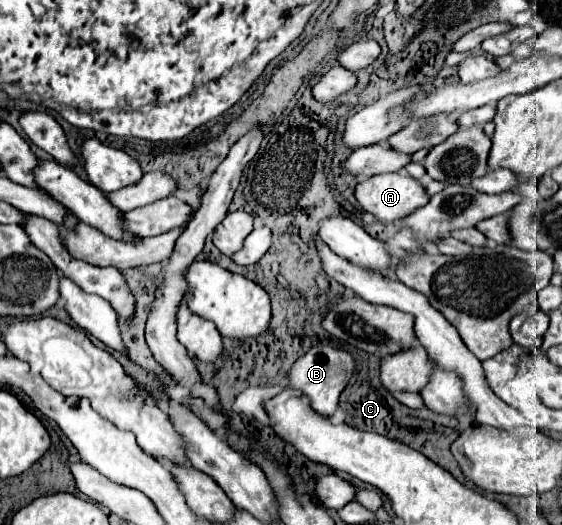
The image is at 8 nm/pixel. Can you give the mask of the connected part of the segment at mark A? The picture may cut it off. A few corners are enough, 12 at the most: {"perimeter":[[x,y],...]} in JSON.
{"perimeter":[[403,172],[355,186],[365,212],[399,222],[429,202]]}

